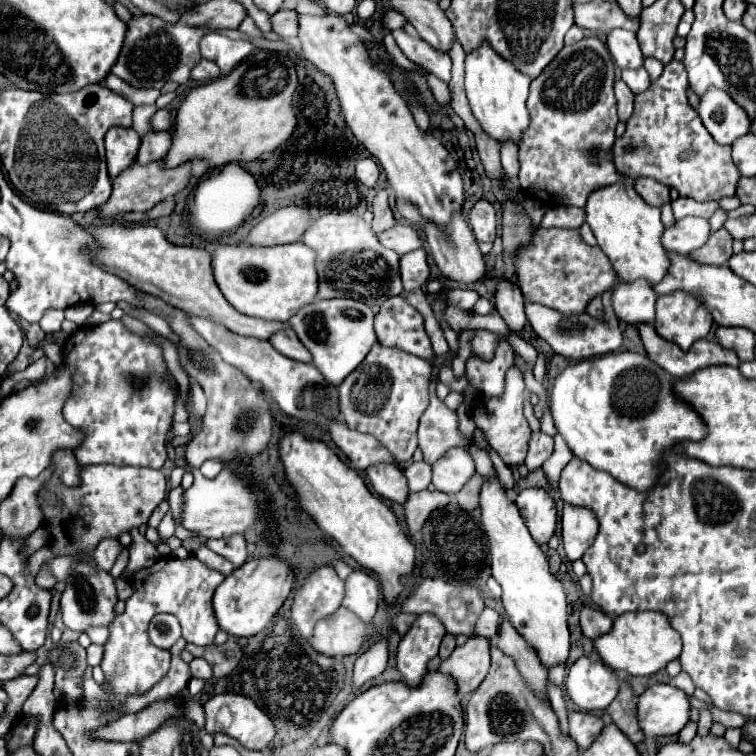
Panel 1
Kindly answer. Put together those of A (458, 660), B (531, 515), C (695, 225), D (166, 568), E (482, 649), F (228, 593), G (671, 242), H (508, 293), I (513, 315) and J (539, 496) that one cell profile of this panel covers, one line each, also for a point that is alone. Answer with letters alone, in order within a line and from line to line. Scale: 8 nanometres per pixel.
A E
B J
C G
D
F
H I

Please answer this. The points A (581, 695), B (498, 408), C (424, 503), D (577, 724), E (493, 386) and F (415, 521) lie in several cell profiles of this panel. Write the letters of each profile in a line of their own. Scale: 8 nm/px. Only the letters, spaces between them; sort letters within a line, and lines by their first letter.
A
B
C F
D
E

